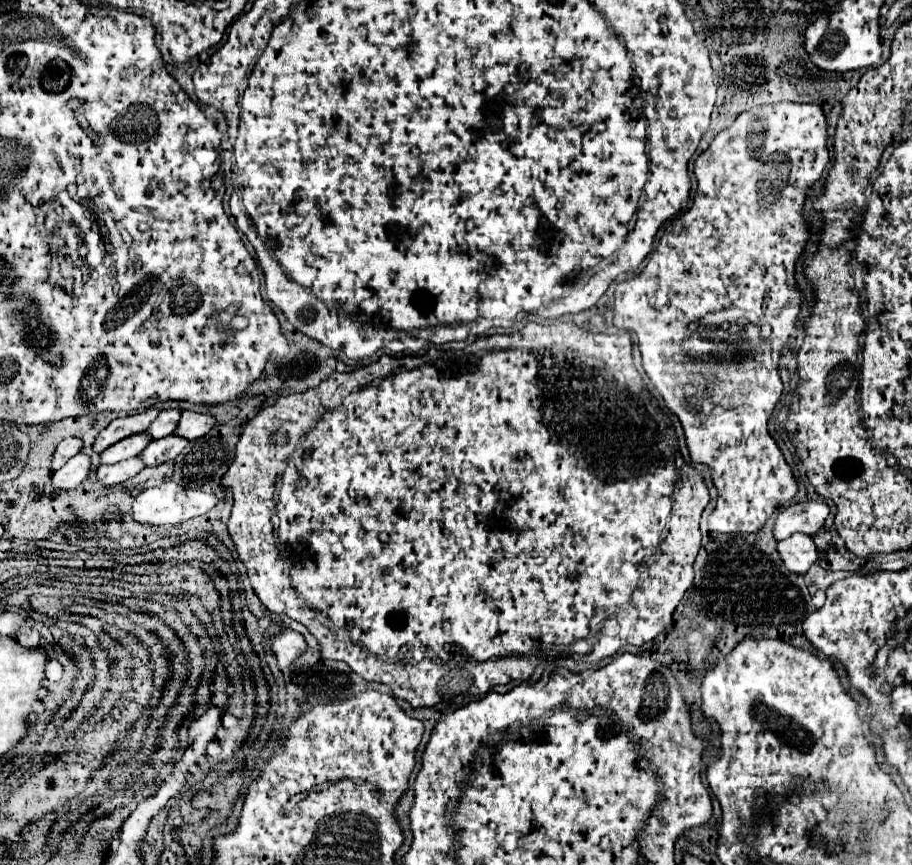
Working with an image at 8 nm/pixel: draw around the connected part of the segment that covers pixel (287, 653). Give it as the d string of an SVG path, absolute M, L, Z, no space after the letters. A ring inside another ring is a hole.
M283 629L283 633L275 639L273 643L273 653L277 655L277 663L279 669L289 669L299 657L305 655L307 651L307 643L305 637L293 629Z

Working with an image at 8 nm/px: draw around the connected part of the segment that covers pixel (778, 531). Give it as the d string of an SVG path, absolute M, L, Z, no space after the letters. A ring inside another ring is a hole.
M825 501L793 503L785 507L775 521L775 539L787 539L793 533L815 535L829 515L829 505Z

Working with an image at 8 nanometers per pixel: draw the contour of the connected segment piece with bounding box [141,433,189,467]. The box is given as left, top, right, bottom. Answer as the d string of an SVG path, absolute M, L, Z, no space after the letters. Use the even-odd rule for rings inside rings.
M171 435L171 437L163 437L163 439L155 439L151 441L145 451L141 453L145 465L159 465L159 463L165 463L169 459L175 459L185 447L187 447L187 439L185 437L179 437L179 435Z

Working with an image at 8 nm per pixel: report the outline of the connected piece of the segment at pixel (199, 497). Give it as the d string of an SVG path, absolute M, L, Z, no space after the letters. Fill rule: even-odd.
M161 483L145 489L133 503L133 519L151 525L177 525L207 513L217 503L215 495L183 489L179 483Z

